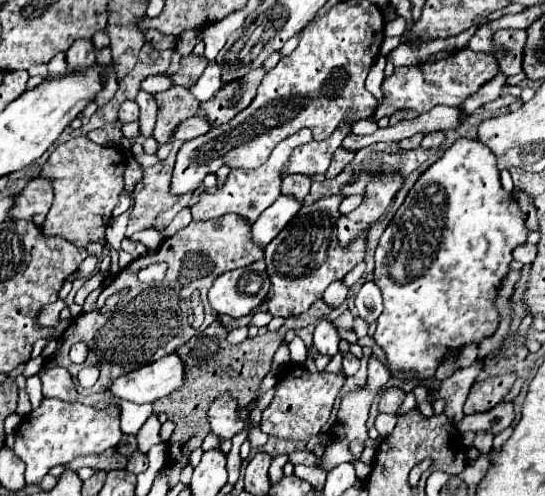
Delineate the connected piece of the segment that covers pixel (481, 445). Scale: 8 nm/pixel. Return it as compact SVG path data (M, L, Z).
M479 431L477 437L475 437L475 447L479 453L489 453L493 447L491 447L491 441L493 441L493 433L491 431Z

